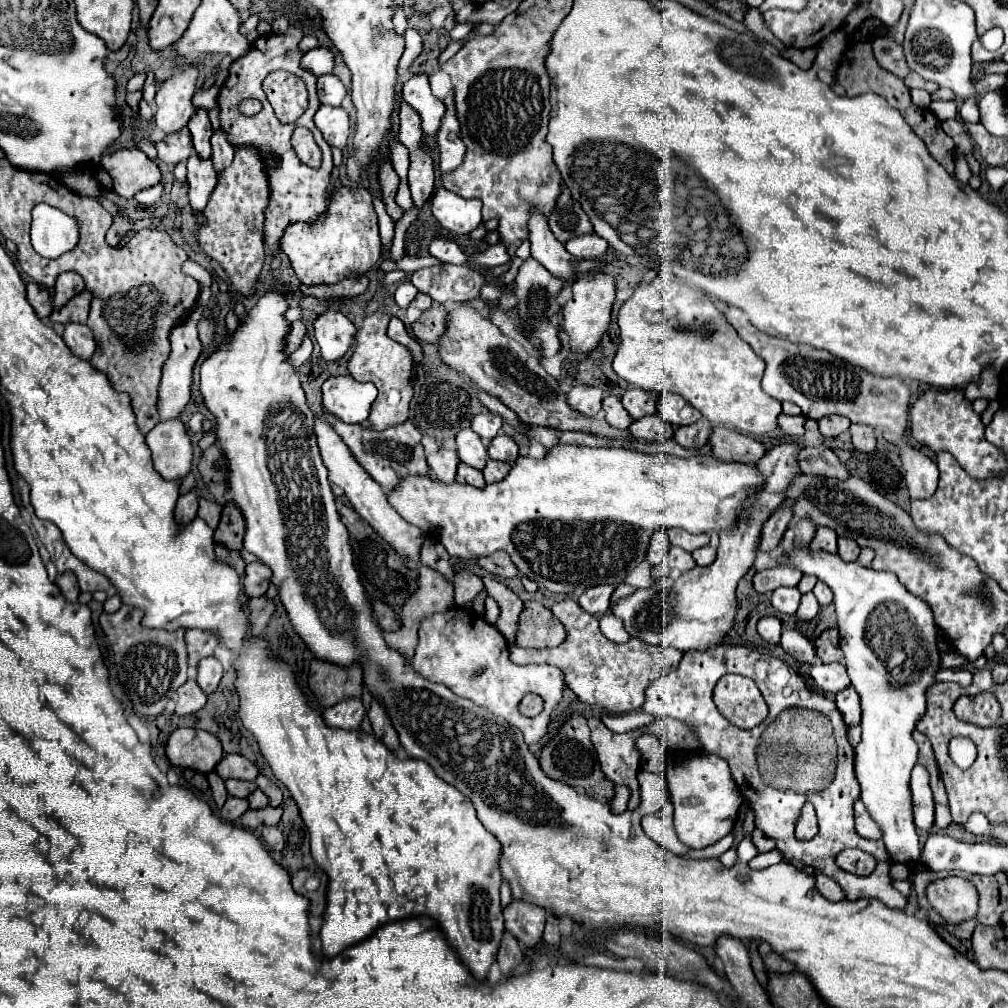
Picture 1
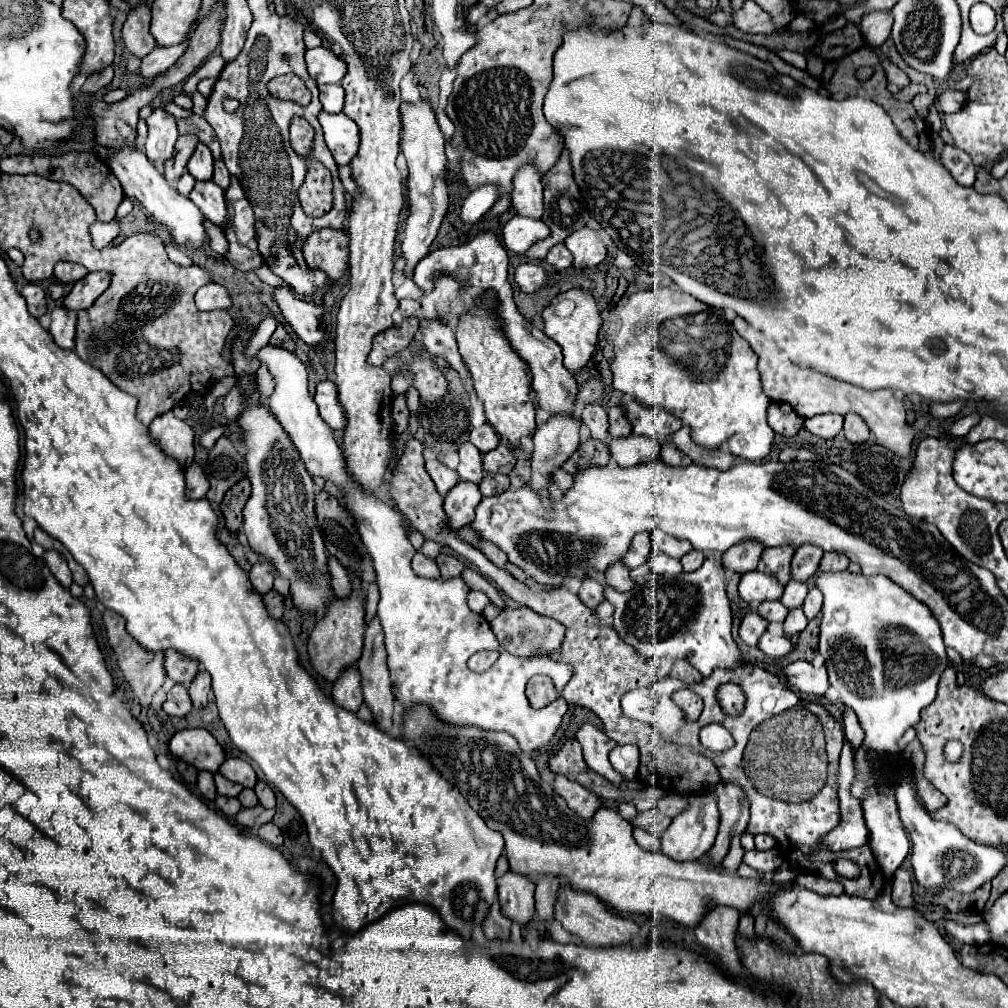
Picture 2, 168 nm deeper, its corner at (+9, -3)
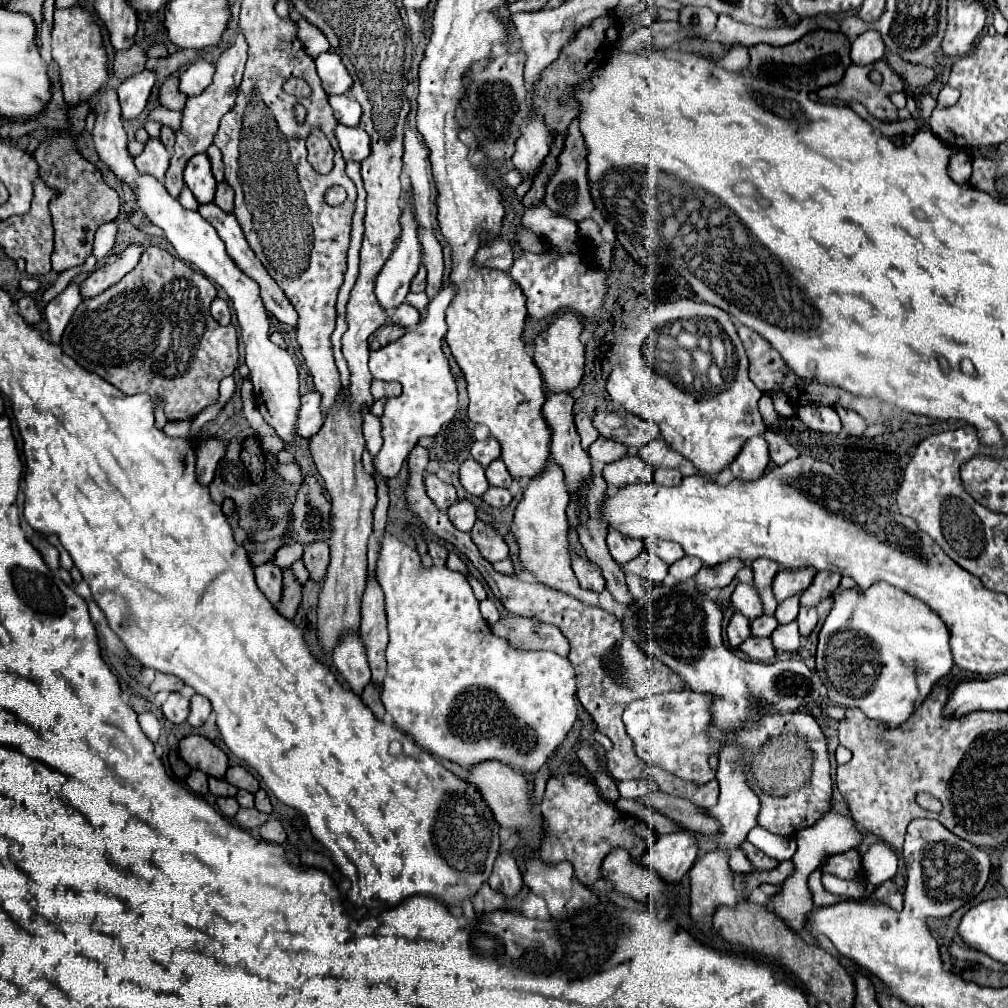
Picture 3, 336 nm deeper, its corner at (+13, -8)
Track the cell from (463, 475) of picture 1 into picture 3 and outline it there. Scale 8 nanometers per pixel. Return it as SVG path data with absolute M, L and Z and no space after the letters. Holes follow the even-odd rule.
M456 502L448 508L448 518L450 522L462 530L462 532L470 532L474 522L476 522L476 508L472 506L472 502Z

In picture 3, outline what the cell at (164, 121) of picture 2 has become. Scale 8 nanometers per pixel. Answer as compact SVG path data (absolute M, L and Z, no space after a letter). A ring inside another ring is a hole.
M150 138L144 146L144 152L134 158L134 164L136 168L140 168L140 172L148 172L150 176L156 176L156 180L164 180L170 164L170 154L158 138Z

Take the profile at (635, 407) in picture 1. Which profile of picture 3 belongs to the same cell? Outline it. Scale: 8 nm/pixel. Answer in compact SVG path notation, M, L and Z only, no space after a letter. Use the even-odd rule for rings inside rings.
M598 438L590 450L588 450L590 458L594 462L600 462L600 464L610 464L610 462L616 462L624 456L628 456L628 446L624 444L618 444L618 442L612 442L612 440L606 440L606 438Z

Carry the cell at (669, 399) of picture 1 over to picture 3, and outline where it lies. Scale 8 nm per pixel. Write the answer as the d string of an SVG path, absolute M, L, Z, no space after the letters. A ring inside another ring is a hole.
M626 414L624 416L624 426L622 428L616 428L616 430L608 430L602 422L600 422L600 416L594 418L594 426L598 428L598 432L610 440L616 440L616 442L622 442L626 444L628 448L642 448L646 446L648 442L660 438L660 432L658 432L658 426L654 422L646 422L646 420L640 420L636 418L634 414Z

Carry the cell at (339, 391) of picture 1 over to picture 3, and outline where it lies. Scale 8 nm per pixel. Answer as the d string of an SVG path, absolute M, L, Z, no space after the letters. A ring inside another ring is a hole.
M308 392L300 398L300 412L296 420L296 434L300 438L310 438L320 430L324 422L324 416L320 412L320 398L322 396L318 392Z

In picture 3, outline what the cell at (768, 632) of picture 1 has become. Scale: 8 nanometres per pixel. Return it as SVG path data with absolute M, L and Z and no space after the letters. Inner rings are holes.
M734 612L734 616L728 622L726 634L728 634L730 646L732 648L738 648L750 636L750 620L744 618L740 612Z

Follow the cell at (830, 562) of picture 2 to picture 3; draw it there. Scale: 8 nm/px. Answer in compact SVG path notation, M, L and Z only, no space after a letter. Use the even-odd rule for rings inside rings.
M818 572L814 576L814 582L808 590L804 590L800 594L800 606L818 606L818 602L826 596L830 596L838 584L840 584L840 574L832 574L832 572Z

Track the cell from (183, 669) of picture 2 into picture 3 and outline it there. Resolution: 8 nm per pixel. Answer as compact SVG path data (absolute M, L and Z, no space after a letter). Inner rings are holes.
M156 674L156 678L154 678L154 682L150 684L150 690L152 690L152 694L156 694L156 692L162 692L162 690L166 690L166 692L180 692L184 688L184 682L180 680L180 678L176 678L176 676L170 676L170 674Z

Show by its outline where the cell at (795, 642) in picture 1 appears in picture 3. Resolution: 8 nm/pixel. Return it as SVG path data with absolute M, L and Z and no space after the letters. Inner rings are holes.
M750 636L748 640L744 640L744 644L740 644L738 650L744 652L750 660L760 660L760 662L768 662L768 660L772 660L776 656L770 638L754 638L754 636Z

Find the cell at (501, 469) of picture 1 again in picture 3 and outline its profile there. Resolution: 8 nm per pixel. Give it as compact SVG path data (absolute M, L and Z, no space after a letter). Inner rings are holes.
M490 486L490 488L486 490L486 494L482 496L482 500L484 500L488 506L504 508L504 506L510 504L512 496L510 496L510 492L508 492L506 488L494 488L494 486Z

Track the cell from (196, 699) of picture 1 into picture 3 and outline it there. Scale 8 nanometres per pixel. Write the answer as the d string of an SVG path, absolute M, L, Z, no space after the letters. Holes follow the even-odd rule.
M172 692L172 694L168 696L168 700L164 702L164 706L162 706L162 712L164 712L164 716L166 716L170 722L182 724L182 722L188 718L190 702L188 702L188 698L184 698L182 694Z

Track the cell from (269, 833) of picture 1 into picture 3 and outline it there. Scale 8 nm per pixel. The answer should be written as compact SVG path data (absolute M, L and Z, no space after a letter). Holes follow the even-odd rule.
M270 818L266 824L260 826L260 836L266 840L266 842L276 842L276 844L282 844L286 840L286 832L282 828L282 824L274 818Z

